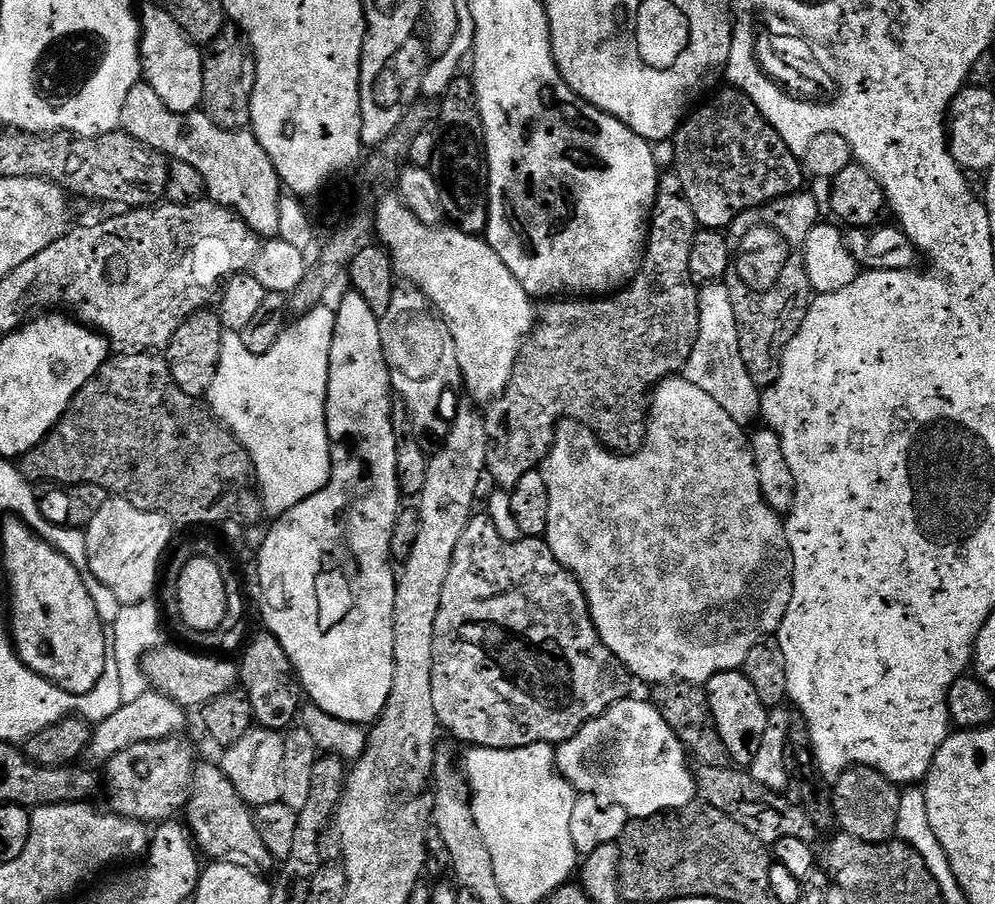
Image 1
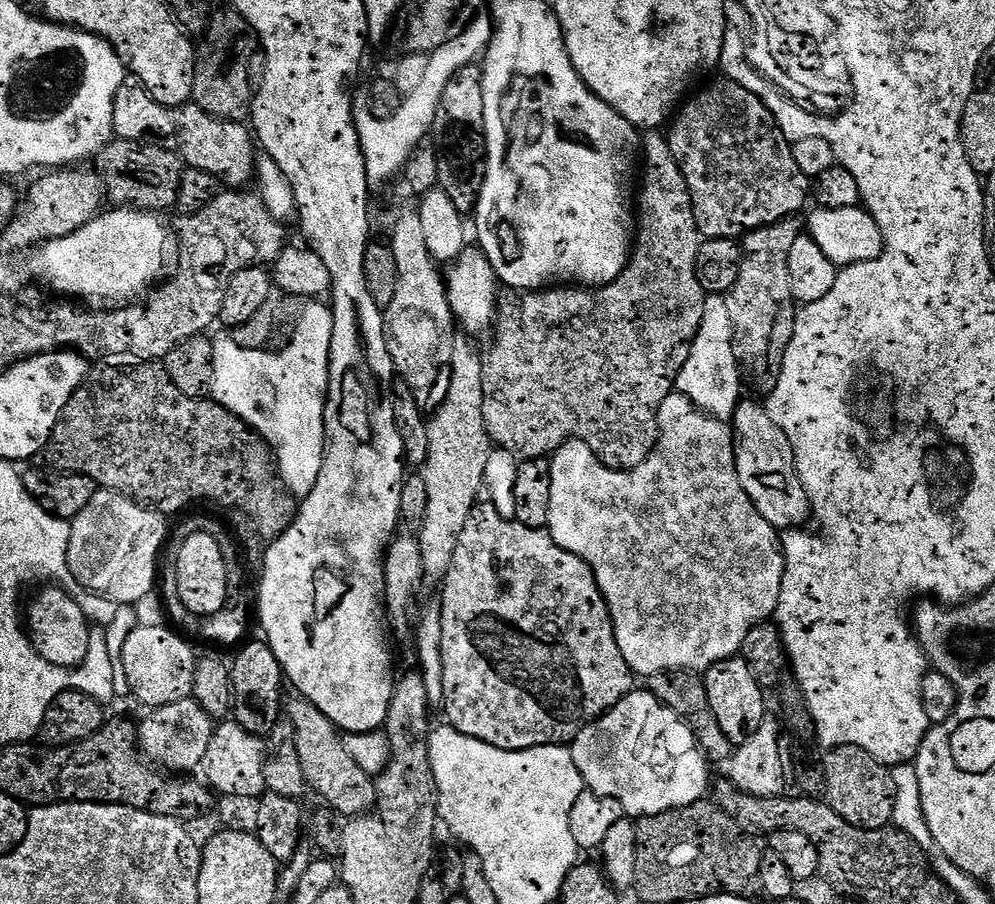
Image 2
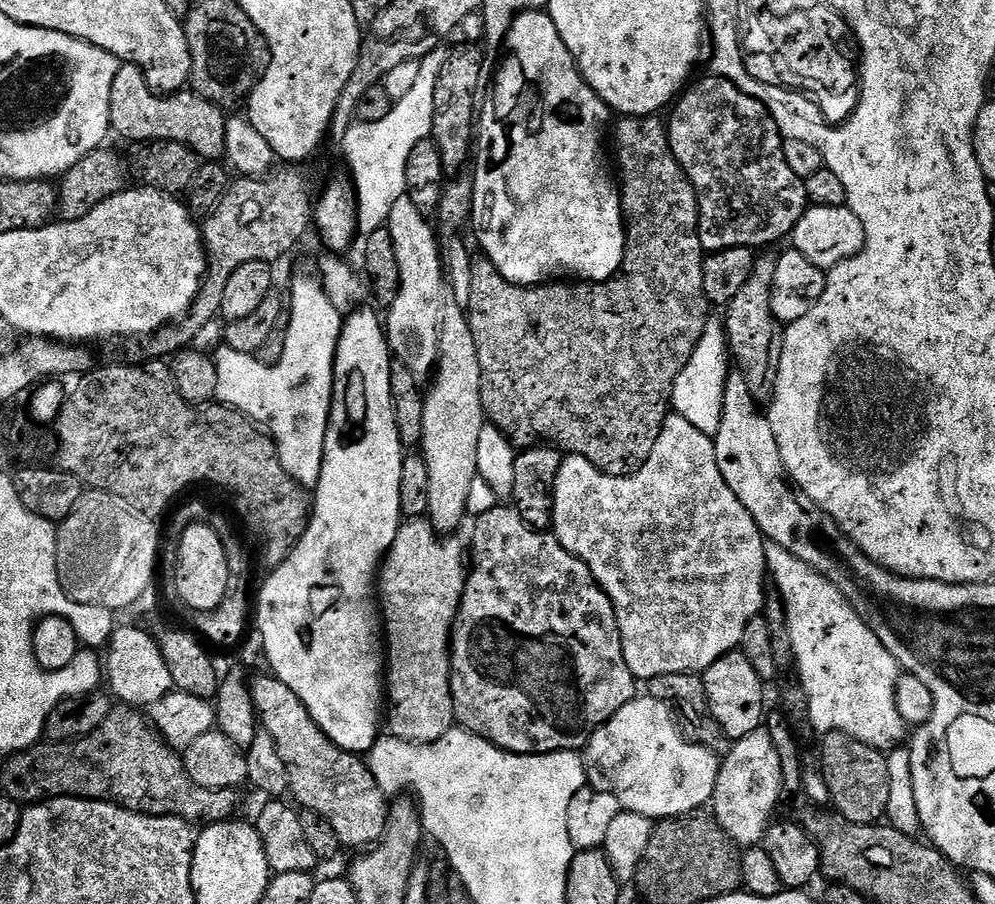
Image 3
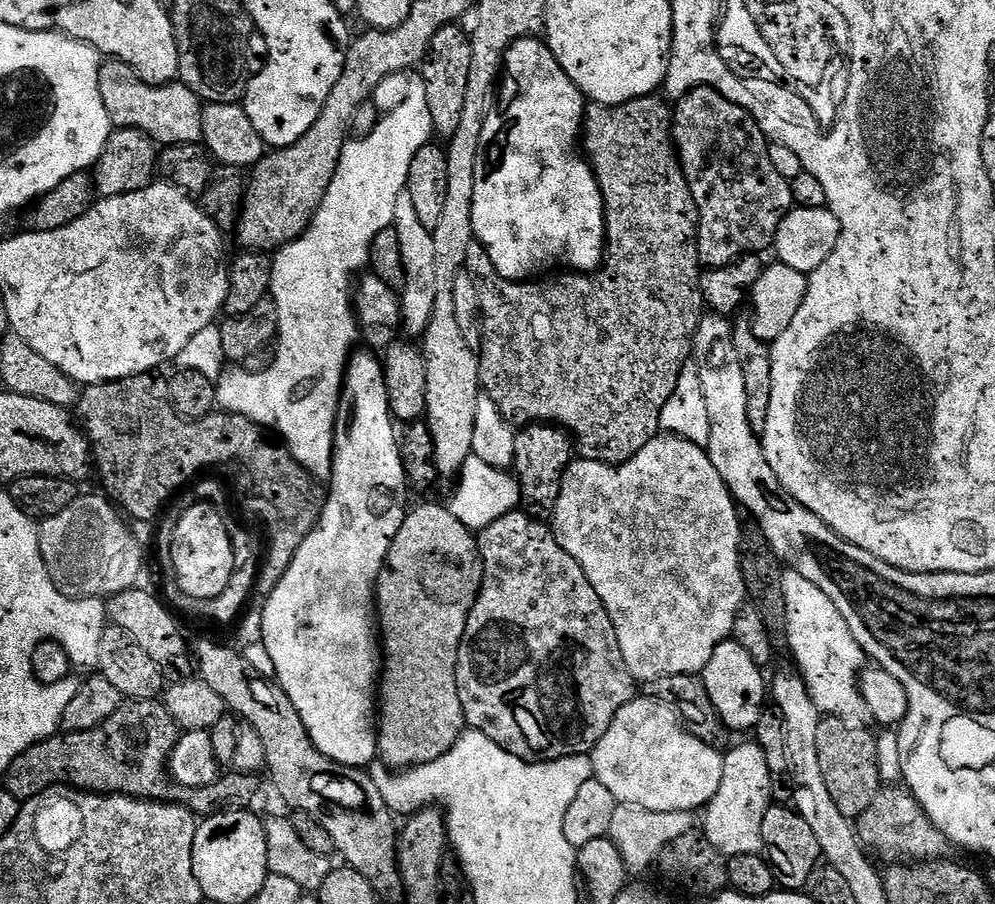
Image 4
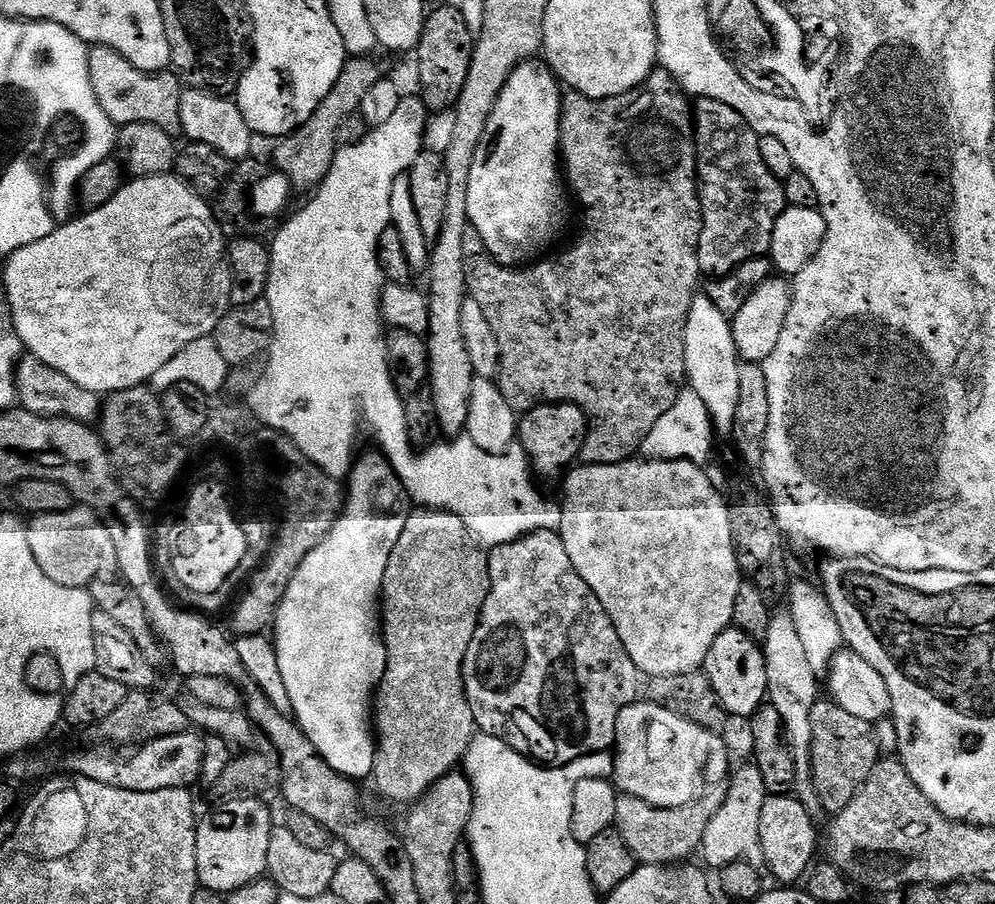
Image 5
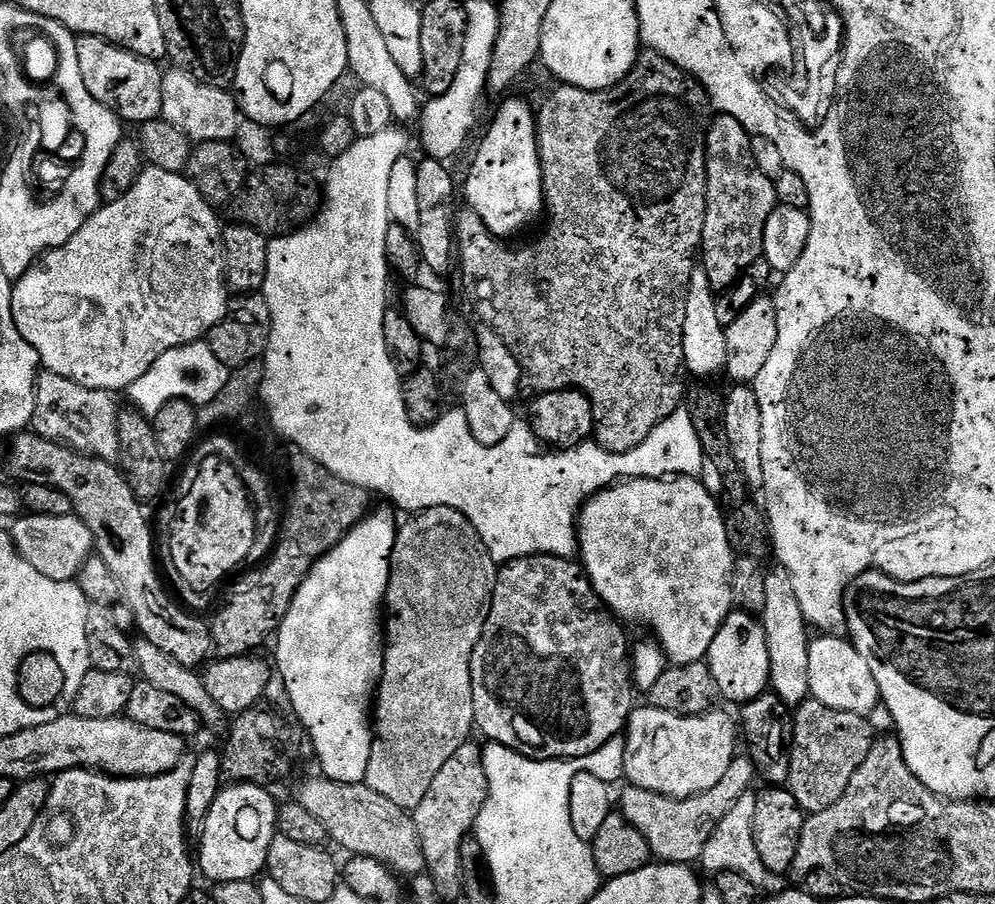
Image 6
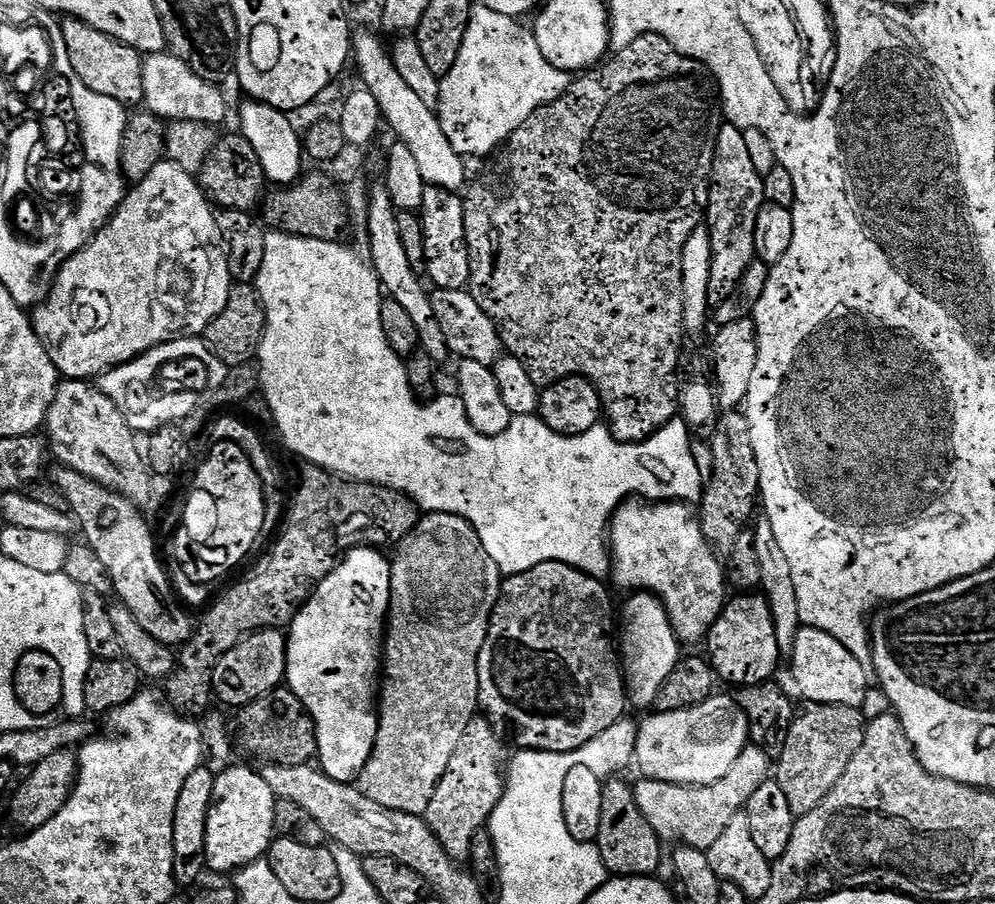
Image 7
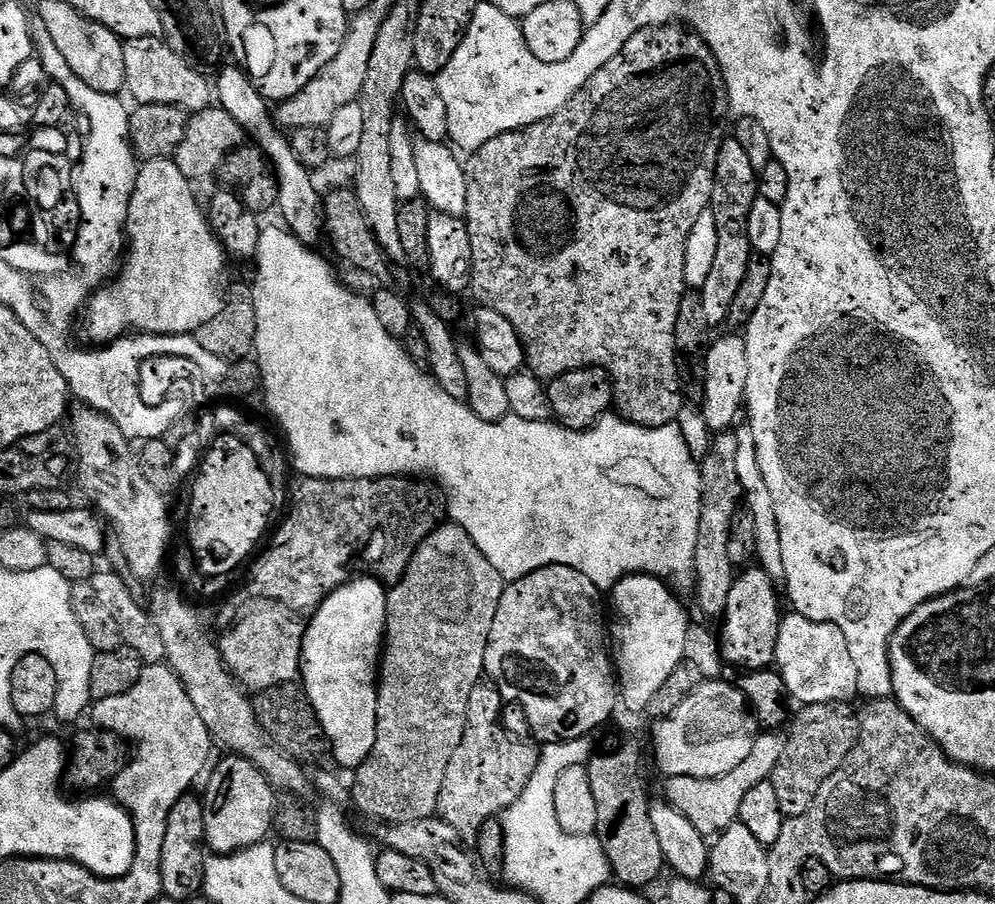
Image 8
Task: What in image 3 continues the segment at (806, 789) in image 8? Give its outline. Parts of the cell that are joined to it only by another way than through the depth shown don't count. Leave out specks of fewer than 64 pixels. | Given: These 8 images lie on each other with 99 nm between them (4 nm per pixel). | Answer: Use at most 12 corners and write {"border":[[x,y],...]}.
{"border":[[844,732],[820,741],[831,807],[879,824],[888,758]]}

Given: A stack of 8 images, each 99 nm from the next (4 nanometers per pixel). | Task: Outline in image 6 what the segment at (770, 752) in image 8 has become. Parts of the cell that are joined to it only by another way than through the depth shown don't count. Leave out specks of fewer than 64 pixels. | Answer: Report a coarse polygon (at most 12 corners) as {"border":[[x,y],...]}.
{"border":[[740,754],[718,786],[679,800],[628,786],[618,811],[657,861],[692,866],[757,783]]}

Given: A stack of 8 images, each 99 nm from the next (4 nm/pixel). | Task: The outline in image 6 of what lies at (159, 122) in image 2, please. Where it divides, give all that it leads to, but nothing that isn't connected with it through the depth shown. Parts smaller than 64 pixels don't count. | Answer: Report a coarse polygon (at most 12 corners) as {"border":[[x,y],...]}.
{"border":[[80,36],[82,80],[133,126],[161,119],[164,72],[100,36]]}

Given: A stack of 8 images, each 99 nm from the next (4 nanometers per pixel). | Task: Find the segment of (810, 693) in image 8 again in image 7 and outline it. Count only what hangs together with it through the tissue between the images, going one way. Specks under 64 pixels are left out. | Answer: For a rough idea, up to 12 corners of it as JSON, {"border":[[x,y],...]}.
{"border":[[801,627],[790,659],[805,701],[859,708],[869,669]]}

